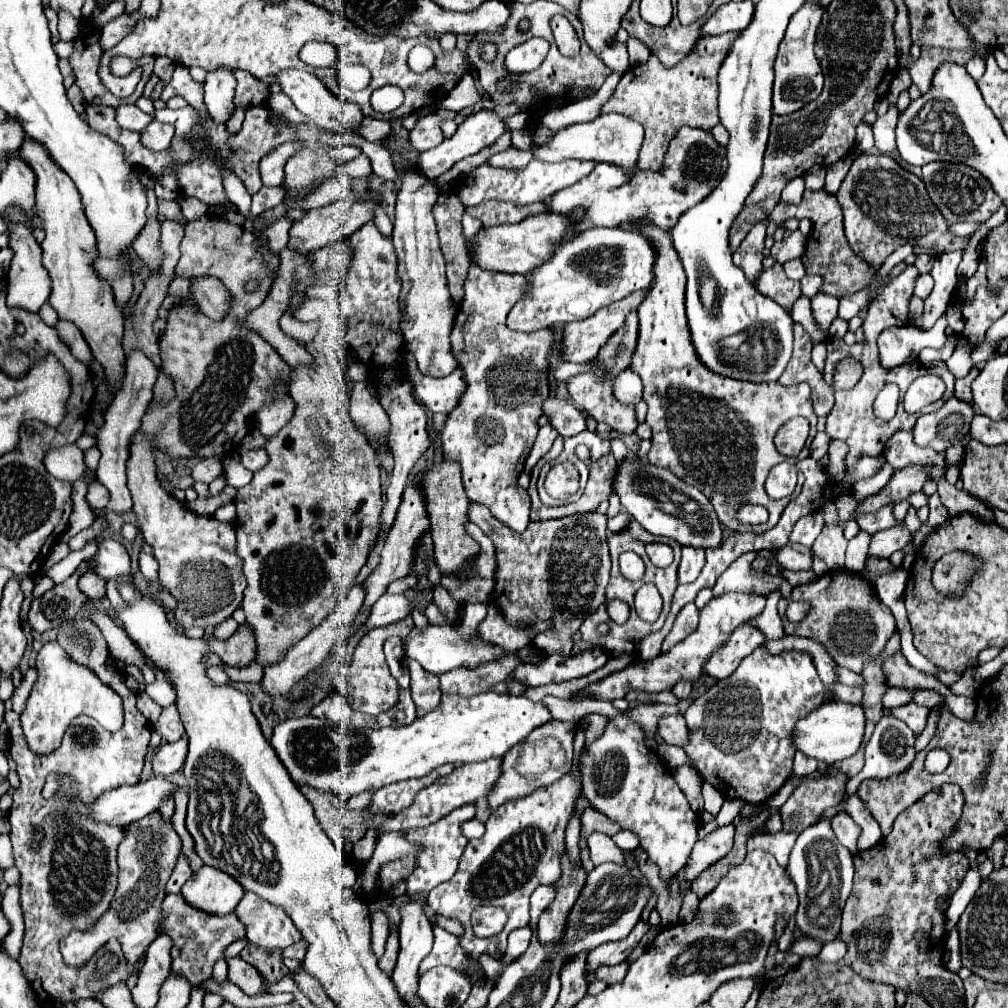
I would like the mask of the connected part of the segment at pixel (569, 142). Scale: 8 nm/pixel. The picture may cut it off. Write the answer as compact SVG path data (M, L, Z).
M603 114L593 122L585 124L573 124L567 128L561 128L555 132L551 142L533 148L531 136L527 130L513 130L513 146L519 150L529 150L533 158L543 160L543 162L563 162L569 158L575 160L591 160L591 162L607 162L613 166L619 166L623 172L633 174L637 168L637 156L639 156L639 146L643 142L643 126L631 118L625 118L623 114Z

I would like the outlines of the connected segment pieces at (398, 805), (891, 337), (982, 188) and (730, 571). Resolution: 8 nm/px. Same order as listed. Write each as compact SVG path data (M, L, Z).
M443 764L443 766L435 768L431 774L427 774L425 778L395 782L387 788L381 788L373 794L373 798L365 810L371 814L395 814L413 802L413 796L417 794L419 788L429 786L431 782L441 778L443 774L449 774L451 770L453 770L453 764Z
M941 316L937 324L923 332L915 326L905 326L905 328L887 328L879 336L879 364L887 370L893 370L897 366L915 362L919 352L923 348L943 348L947 334L947 318Z
M929 162L929 164L923 166L923 178L921 180L925 182L925 188L927 188L933 204L941 210L943 218L951 224L953 222L983 222L983 220L989 220L991 214L1001 206L1001 200L995 194L991 182L987 182L987 178L983 178L983 174L979 174L977 170L973 170L967 164Z
M747 552L739 556L717 580L713 586L713 596L717 598L719 594L725 592L741 592L741 594L761 594L769 596L771 592L779 590L785 598L791 594L791 584L785 582L781 576L773 576L769 572L753 572L751 562L755 560L755 552Z

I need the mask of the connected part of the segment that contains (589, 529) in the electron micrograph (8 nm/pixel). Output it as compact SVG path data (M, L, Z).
M471 504L469 520L473 520L495 544L497 550L497 570L495 570L495 592L491 594L489 602L493 602L509 622L517 624L531 624L535 620L555 620L555 630L547 634L535 636L533 644L537 644L545 654L571 654L573 634L579 630L583 618L605 604L605 586L609 582L609 546L607 546L607 518L603 514L577 514L559 520L543 520L543 522L529 522L523 534L517 534L495 520L485 506Z

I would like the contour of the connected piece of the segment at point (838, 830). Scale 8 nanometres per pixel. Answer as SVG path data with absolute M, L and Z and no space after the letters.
M839 812L831 818L831 828L833 828L835 836L839 838L839 842L855 854L857 852L857 838L861 834L861 828L853 822L853 818L847 816L845 812Z

